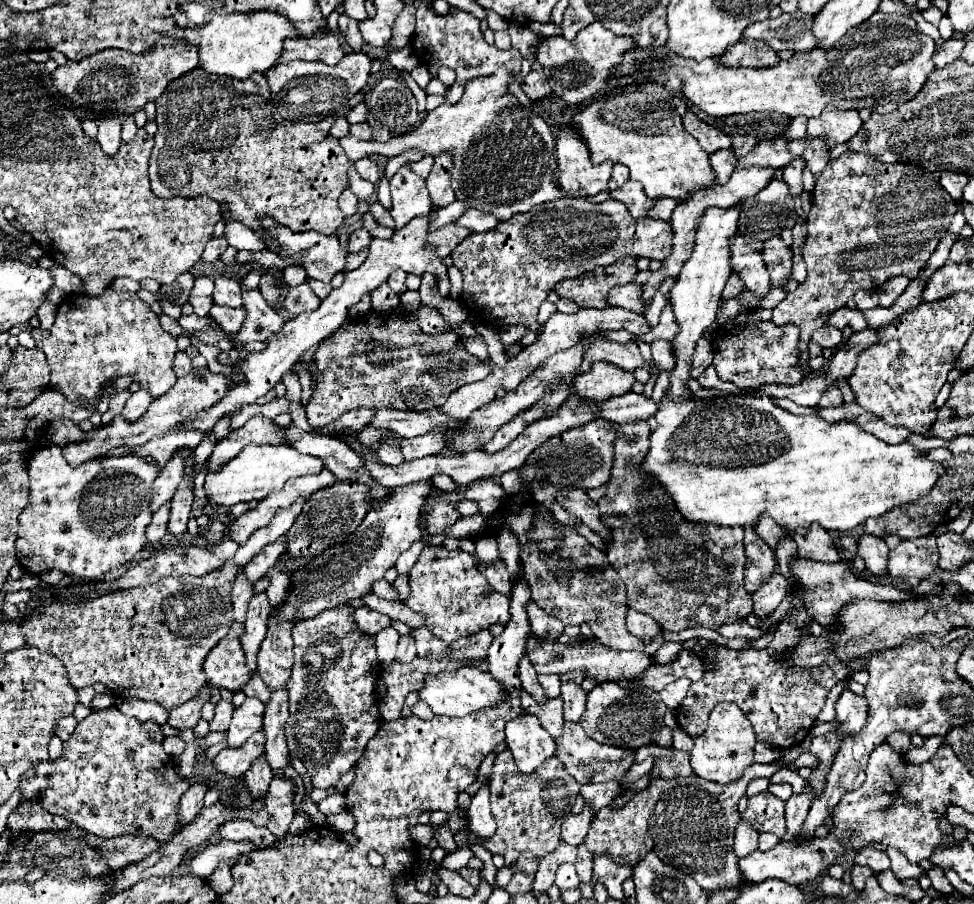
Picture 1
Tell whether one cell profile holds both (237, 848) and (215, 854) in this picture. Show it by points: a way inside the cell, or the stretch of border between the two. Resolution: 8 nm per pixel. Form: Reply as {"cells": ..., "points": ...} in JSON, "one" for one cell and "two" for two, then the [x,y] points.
{"cells":"one","points":[[226,849]]}

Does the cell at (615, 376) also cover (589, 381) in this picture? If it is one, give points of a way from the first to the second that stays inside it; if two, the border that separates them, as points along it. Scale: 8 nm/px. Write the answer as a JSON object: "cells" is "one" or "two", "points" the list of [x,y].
{"cells":"one","points":[[602,378]]}

